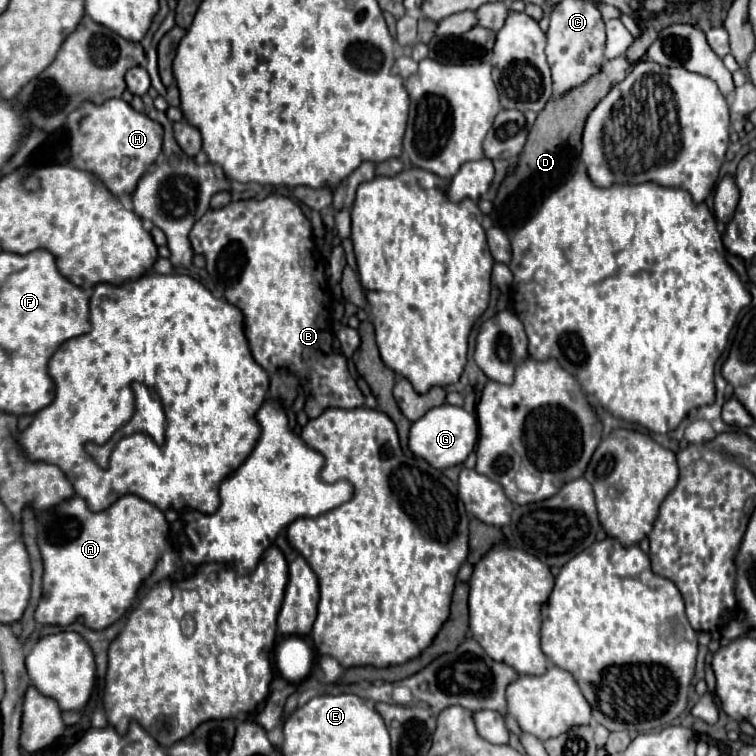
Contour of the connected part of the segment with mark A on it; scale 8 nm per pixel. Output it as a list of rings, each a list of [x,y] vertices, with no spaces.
[[[125,494],[103,512],[91,512],[83,498],[73,498],[37,514],[37,546],[45,572],[35,620],[55,626],[81,620],[87,628],[105,630],[131,608],[141,582],[163,556],[171,530],[161,510],[135,494]]]

